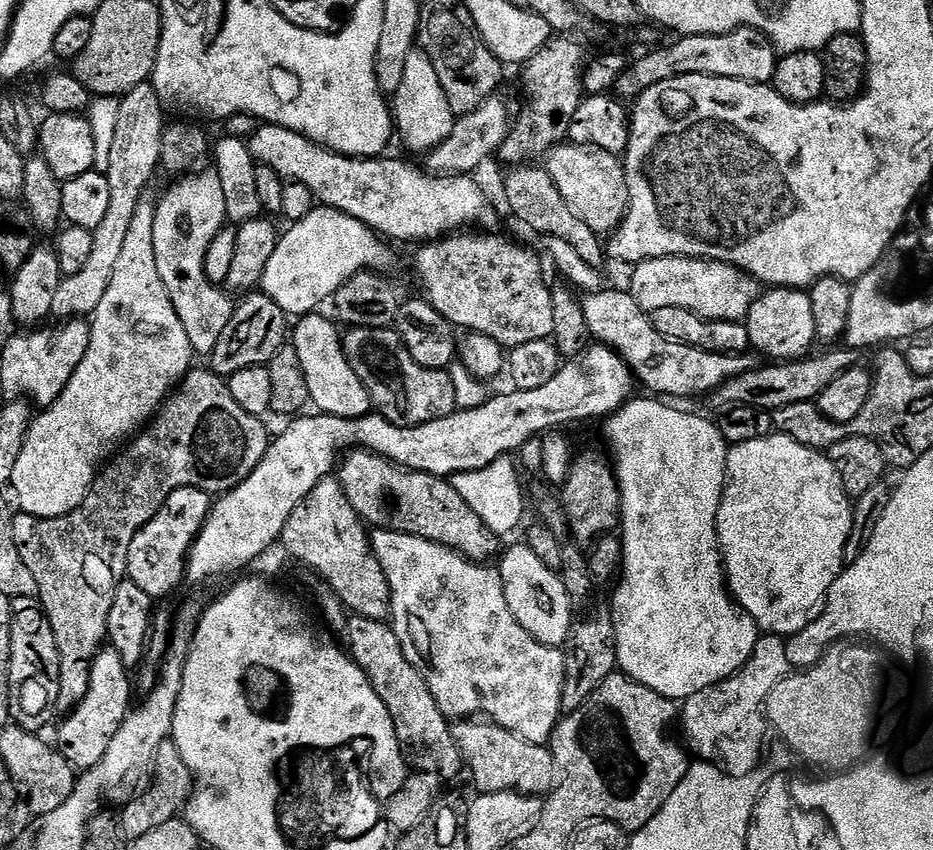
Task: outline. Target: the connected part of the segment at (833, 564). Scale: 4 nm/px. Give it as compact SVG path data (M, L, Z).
M779 434L763 436L757 440L742 442L729 447L728 478L724 486L724 497L721 498L718 506L716 540L720 544L720 558L724 561L724 575L728 591L732 599L744 609L745 614L756 623L757 629L761 633L787 638L798 634L803 628L810 626L810 622L818 619L820 611L824 608L824 599L828 597L830 586L834 586L834 582L846 567L844 548L848 544L848 539L852 536L853 507L853 501L848 497L842 486L842 478L838 468L824 452L815 452L814 449L802 446L788 436Z

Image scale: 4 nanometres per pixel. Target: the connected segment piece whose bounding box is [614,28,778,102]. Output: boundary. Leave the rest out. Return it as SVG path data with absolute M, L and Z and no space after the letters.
M736 28L732 32L717 36L714 34L680 36L672 38L669 44L662 44L645 51L648 52L645 56L633 59L629 63L622 78L618 78L616 83L614 92L617 97L632 102L658 82L670 82L670 78L682 78L690 74L734 78L738 82L767 85L771 85L774 78L777 50L767 36L763 36L753 28Z

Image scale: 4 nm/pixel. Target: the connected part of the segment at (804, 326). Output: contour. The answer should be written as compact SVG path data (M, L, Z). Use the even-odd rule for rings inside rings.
M773 288L761 291L760 296L750 306L746 317L748 333L750 334L750 345L761 357L769 356L772 362L787 362L789 360L801 359L813 351L812 344L817 343L816 331L814 330L814 310L810 306L810 298L807 291L799 288Z

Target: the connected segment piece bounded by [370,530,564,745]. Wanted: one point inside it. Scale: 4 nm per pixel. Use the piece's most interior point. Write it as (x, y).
(450, 615)

